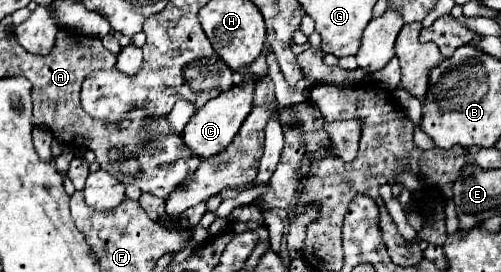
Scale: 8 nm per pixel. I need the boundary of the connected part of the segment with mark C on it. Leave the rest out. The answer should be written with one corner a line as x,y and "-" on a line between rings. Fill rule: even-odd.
265,44
263,54
251,64
251,72
249,72
251,76
245,76
245,78
243,78
243,88
235,86
233,90
223,92
223,94
219,94
217,98
209,100
209,102
207,102
203,108
199,108
199,110
191,116
191,120
187,122
187,126
185,126
183,134
181,134
181,138
183,138
185,146
187,146
199,160
207,160
207,158
211,158
211,156
223,152
223,150
231,144
231,140
235,138
235,134
239,132
243,120
247,118
247,114
249,114
251,108
253,108
253,78
259,78
261,74
267,72
267,64
265,64
265,54
267,54
267,52
269,52
269,46

